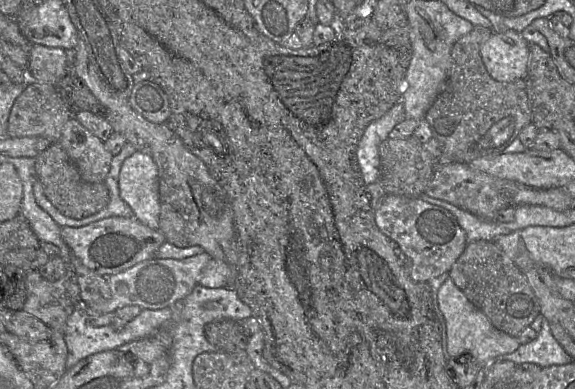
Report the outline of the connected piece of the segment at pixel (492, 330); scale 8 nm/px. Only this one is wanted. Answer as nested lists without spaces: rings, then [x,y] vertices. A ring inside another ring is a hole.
[[[449,277],[440,287],[438,306],[445,318],[447,349],[451,357],[468,357],[481,364],[490,364],[496,358],[514,352],[519,346],[517,338],[495,328],[488,317],[475,307]]]

